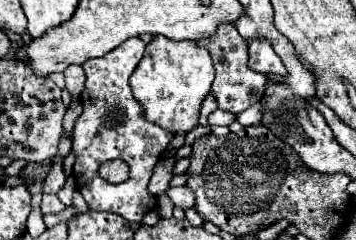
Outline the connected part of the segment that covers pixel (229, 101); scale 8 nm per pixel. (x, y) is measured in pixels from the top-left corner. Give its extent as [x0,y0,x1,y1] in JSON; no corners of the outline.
[196,24,266,114]

